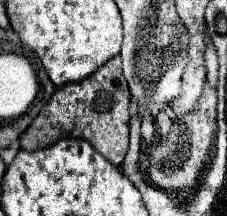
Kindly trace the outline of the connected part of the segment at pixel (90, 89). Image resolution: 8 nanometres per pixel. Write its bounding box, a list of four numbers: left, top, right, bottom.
[21,57,129,167]

